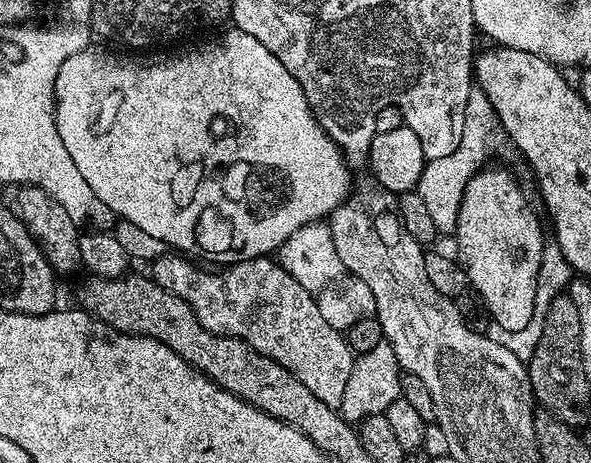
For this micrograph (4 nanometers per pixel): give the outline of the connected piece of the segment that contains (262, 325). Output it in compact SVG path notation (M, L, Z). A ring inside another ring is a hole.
M165 252L154 261L149 263L148 274L153 278L160 288L180 296L196 312L196 320L208 328L208 332L213 334L226 334L229 338L239 338L246 342L256 352L276 360L316 400L324 400L324 404L338 408L344 400L344 388L348 385L348 376L354 367L356 357L350 345L346 343L343 331L332 328L332 324L324 321L324 316L320 316L320 308L315 295L302 287L298 281L287 272L273 257L253 258L233 264L223 265L221 268L201 270L198 266L193 266L189 262L189 257L178 252Z

